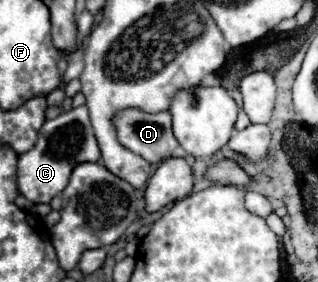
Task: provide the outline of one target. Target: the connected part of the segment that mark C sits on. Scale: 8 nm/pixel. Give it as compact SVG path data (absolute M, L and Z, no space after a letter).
M86 106L72 108L68 112L62 112L54 120L46 120L44 126L40 128L36 146L32 150L20 154L18 190L32 204L50 204L50 200L68 186L68 176L72 174L72 168L76 164L98 162L100 158L102 158L100 148L98 148L94 132L92 132Z

